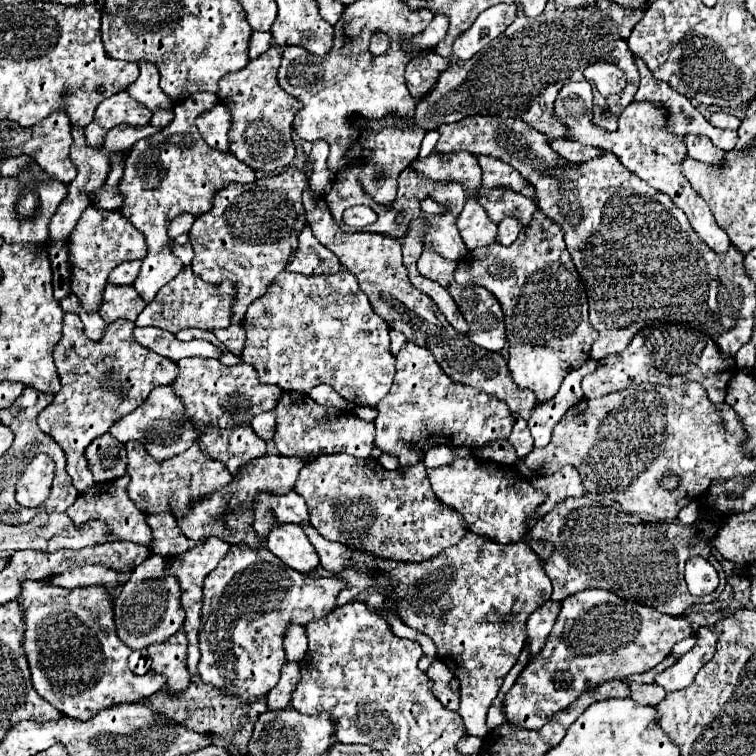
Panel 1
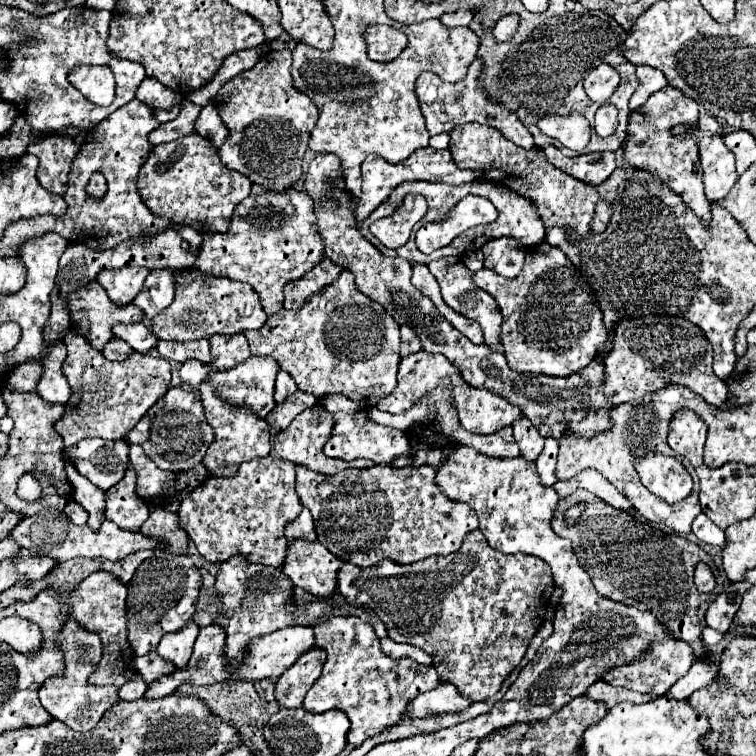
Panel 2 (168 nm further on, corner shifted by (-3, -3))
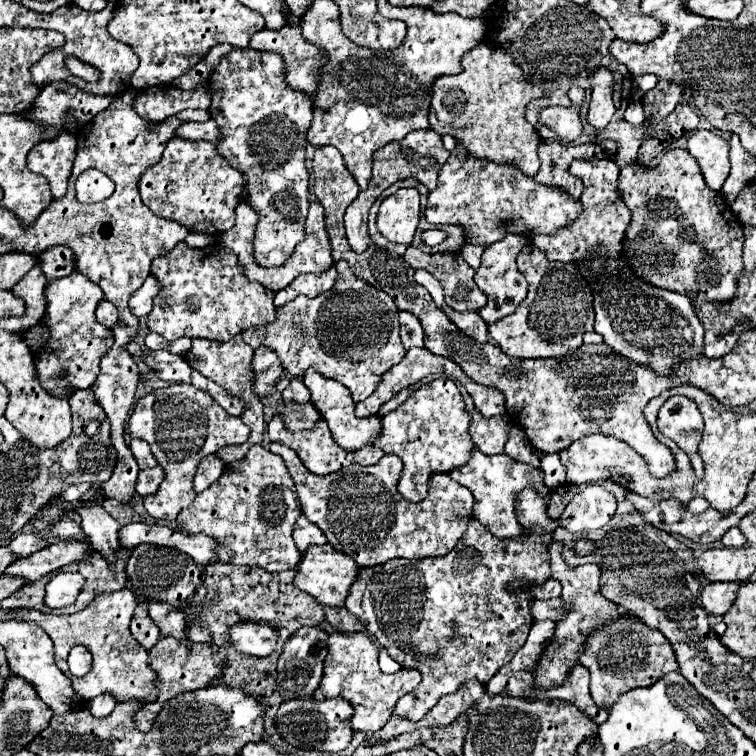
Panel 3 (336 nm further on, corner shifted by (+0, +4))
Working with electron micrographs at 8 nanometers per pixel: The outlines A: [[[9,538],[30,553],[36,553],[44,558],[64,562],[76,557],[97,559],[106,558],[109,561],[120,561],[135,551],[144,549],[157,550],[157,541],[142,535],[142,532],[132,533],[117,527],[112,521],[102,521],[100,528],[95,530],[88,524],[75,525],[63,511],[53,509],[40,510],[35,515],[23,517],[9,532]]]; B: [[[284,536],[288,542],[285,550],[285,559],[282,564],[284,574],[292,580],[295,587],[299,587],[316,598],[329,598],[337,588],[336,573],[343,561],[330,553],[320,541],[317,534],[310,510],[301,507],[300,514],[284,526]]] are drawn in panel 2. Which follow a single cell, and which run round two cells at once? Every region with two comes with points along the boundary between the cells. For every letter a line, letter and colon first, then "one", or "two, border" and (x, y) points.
A: one
B: two, border (316, 540), (298, 537), (293, 538), (289, 542)

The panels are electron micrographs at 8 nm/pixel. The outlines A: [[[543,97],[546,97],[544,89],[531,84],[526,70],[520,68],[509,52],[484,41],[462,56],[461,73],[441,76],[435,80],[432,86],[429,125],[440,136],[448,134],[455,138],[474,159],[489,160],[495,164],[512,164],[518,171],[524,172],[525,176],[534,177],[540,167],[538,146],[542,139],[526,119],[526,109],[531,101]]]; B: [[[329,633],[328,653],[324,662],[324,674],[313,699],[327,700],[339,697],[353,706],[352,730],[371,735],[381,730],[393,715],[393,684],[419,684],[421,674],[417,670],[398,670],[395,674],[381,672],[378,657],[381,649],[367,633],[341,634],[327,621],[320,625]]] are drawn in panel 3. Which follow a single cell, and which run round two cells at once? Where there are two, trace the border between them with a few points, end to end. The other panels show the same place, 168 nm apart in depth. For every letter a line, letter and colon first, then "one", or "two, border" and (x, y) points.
A: one
B: one

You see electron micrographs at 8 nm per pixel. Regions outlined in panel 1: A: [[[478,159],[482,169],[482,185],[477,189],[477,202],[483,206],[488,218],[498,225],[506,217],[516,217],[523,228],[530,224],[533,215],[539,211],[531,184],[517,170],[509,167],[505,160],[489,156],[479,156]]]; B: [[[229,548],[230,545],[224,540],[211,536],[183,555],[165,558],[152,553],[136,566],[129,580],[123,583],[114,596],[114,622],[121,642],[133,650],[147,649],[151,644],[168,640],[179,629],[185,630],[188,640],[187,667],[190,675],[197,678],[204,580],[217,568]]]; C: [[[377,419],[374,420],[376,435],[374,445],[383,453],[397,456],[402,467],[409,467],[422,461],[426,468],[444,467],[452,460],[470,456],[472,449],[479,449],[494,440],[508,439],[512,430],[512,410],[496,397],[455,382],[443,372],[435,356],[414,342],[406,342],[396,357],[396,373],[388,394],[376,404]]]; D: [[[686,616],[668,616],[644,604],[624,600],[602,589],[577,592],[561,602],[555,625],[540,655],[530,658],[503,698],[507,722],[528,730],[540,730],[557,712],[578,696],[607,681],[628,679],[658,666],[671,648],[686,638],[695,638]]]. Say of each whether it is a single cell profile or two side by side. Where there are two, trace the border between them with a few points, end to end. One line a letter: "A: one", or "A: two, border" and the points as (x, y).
A: two, border (482, 185), (512, 188), (534, 199)
B: two, border (168, 558), (167, 569), (176, 578), (181, 592), (181, 609), (185, 615), (182, 628)
C: two, border (470, 450), (465, 446), (440, 444), (431, 447), (422, 460)
D: one

